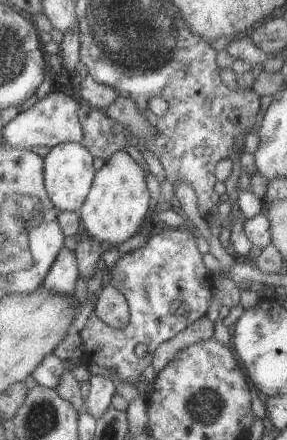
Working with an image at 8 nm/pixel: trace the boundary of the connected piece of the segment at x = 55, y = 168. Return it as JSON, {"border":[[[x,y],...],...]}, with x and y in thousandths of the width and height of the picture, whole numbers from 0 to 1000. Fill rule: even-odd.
{"border":[[[226,323],[178,334],[174,345],[150,359],[153,389],[160,402],[164,436],[174,441],[178,455],[188,459],[199,475],[213,480],[272,480],[300,445],[310,441],[334,389],[328,386],[324,361],[331,357],[272,323]]]}

